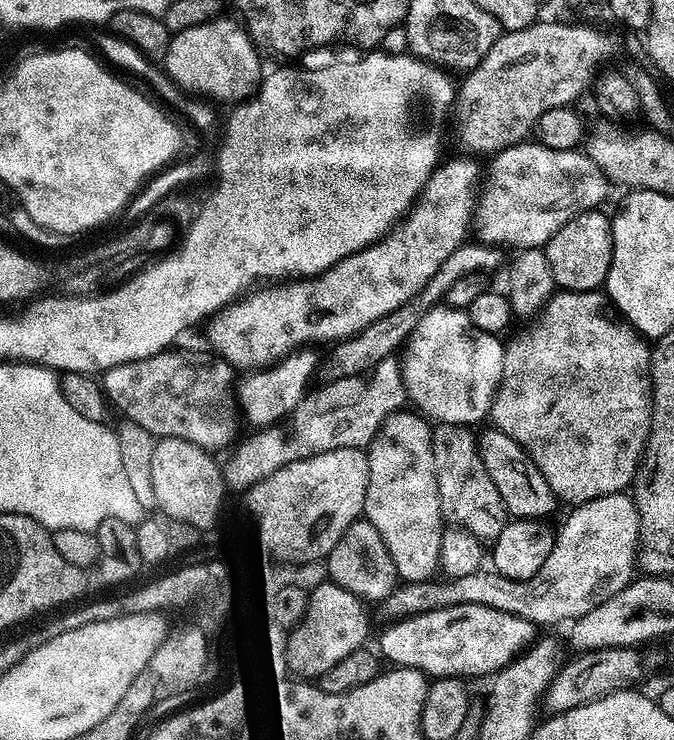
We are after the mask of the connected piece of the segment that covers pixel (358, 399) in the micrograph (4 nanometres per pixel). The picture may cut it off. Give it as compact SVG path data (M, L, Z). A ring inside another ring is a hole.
M395 355L386 357L378 362L374 371L363 380L360 374L340 374L337 380L324 384L316 393L305 395L304 400L296 408L290 417L292 429L288 436L284 436L283 427L269 426L257 431L256 435L244 441L238 448L231 449L232 457L223 461L222 471L224 483L229 489L241 488L247 490L253 488L258 482L262 482L274 470L282 470L290 462L298 462L302 458L310 458L314 454L326 454L326 450L338 450L339 448L362 448L367 449L372 439L380 433L380 428L396 412L401 411L406 404L406 393L404 391L404 373L402 364Z

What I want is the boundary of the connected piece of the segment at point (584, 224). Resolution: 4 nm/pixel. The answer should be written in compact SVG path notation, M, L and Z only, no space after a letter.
M593 210L570 218L570 222L559 228L544 245L546 262L550 262L550 274L554 274L557 289L566 292L595 292L607 281L612 261L612 221L602 213L603 211Z

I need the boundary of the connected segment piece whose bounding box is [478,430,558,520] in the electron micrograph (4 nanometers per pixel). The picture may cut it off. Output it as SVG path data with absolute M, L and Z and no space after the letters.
M491 431L479 437L480 457L494 486L498 486L498 494L502 494L502 502L508 507L509 517L522 520L548 518L556 504L558 505L558 497L553 494L550 482L546 482L542 470L538 470L538 466L521 444L514 442L514 438L502 431Z

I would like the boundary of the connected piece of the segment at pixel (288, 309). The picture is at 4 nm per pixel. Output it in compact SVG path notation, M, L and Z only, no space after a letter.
M445 159L432 173L412 211L387 236L383 236L369 248L342 258L342 262L327 268L321 276L266 286L262 292L258 290L245 295L227 308L220 309L207 321L208 340L216 347L215 355L219 359L227 360L233 369L259 370L305 346L317 346L316 344L322 344L326 340L344 342L366 326L378 322L386 314L398 310L398 306L414 298L414 294L418 294L422 286L426 286L426 282L434 278L434 274L438 274L442 262L446 262L446 258L450 258L450 254L454 254L454 250L458 250L469 239L481 184L482 174L480 178L480 168L474 161Z

